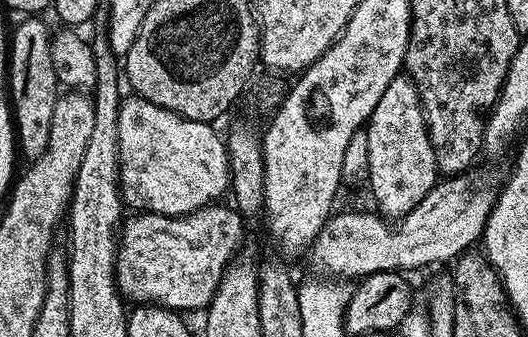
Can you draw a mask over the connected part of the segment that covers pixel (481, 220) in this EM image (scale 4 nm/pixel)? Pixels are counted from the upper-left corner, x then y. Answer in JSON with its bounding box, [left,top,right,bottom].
[311,174,499,278]

